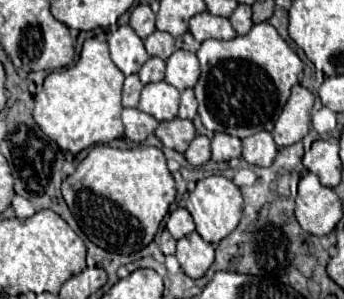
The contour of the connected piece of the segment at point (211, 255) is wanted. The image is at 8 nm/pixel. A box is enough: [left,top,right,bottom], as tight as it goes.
[177,233,215,279]

